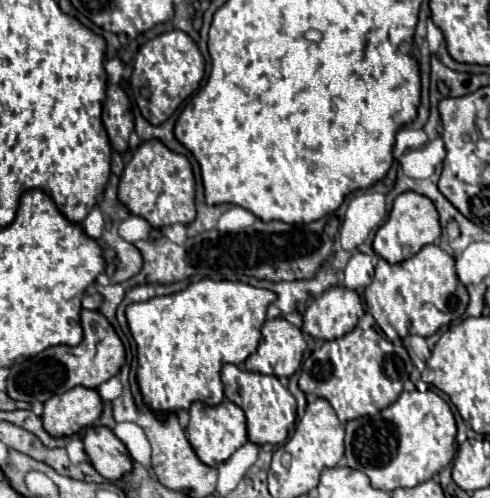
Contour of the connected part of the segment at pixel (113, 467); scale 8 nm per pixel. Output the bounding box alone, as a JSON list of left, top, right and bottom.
[83,425,133,481]

